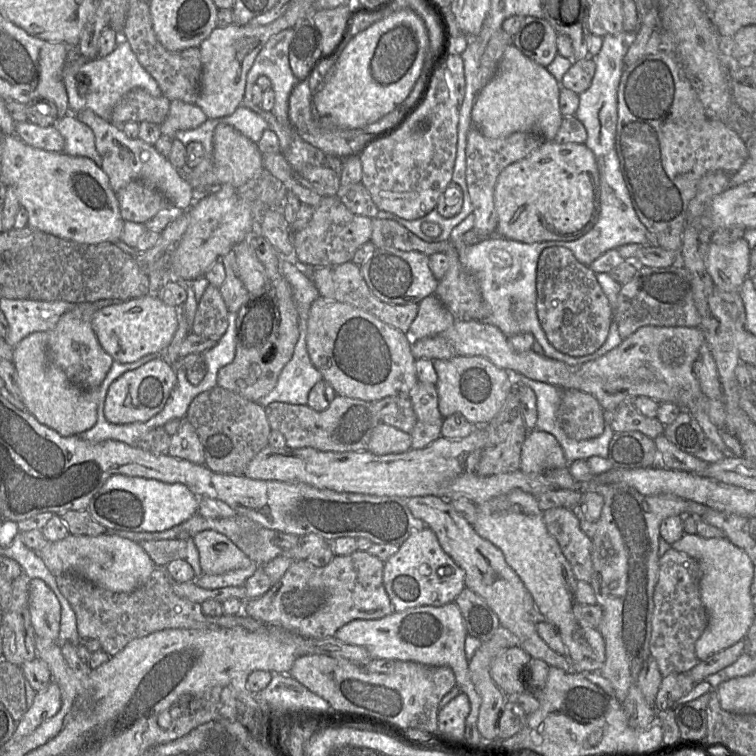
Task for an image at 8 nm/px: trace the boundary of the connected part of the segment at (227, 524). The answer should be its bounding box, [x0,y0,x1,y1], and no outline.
[104,514,282,566]

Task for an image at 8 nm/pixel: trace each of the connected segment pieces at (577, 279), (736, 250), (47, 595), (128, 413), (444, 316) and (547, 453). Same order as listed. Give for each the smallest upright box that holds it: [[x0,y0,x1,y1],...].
[[536,247,613,357],[705,237,751,293],[28,579,60,642],[104,357,176,424],[406,295,456,342],[519,430,568,473]]

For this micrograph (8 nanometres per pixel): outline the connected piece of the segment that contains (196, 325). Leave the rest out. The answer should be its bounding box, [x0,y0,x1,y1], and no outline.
[191,284,229,342]

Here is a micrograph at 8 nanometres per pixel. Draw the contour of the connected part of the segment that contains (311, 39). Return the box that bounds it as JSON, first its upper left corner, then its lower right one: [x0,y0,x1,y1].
[289,15,324,80]

